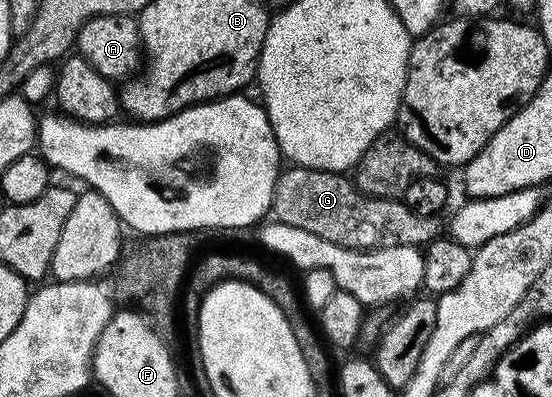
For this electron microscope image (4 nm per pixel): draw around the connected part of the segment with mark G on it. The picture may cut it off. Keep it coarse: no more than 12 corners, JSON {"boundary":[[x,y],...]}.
{"boundary":[[289,166],[271,212],[335,246],[421,248],[443,232],[348,175]]}

